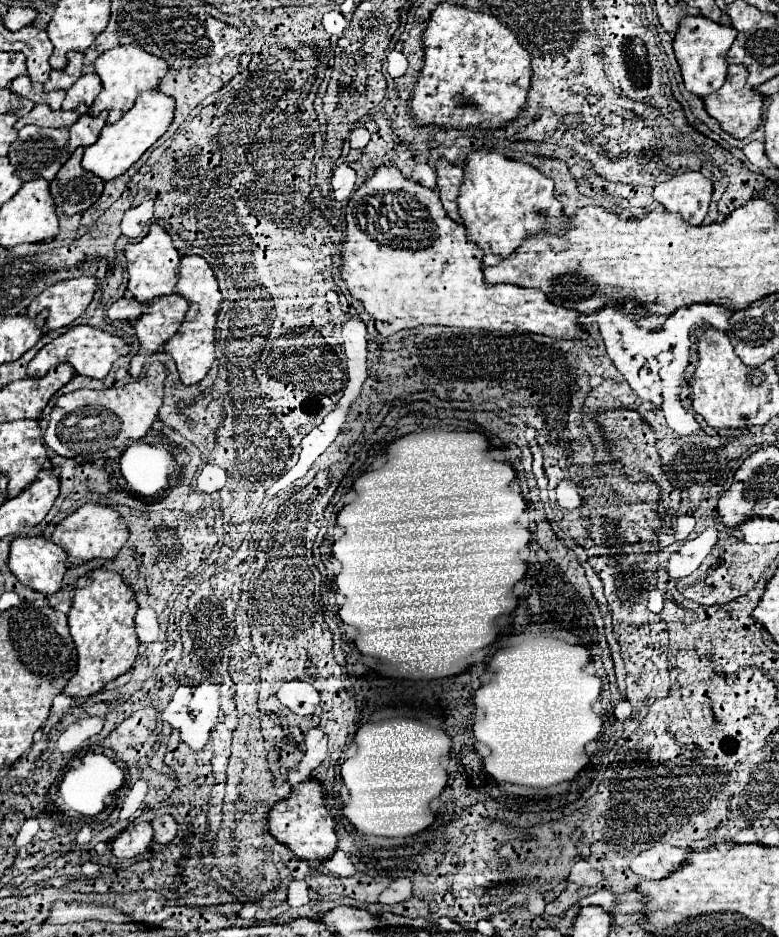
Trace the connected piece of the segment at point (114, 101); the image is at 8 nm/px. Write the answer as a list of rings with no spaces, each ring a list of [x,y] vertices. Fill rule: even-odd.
[[[132,44],[132,46],[116,46],[106,50],[96,60],[96,74],[102,80],[102,92],[96,96],[90,114],[100,114],[102,110],[108,110],[110,114],[114,114],[114,118],[110,116],[108,122],[116,122],[124,112],[128,112],[134,106],[134,100],[142,90],[158,88],[166,72],[168,72],[168,64],[162,58],[148,54],[142,46]]]

